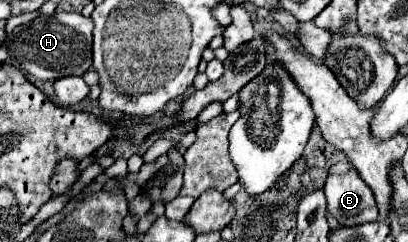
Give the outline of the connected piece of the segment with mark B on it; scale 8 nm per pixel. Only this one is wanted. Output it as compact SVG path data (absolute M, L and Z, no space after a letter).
M355 169L347 175L331 175L325 183L325 197L329 213L339 225L361 225L377 221L377 205L371 189Z

